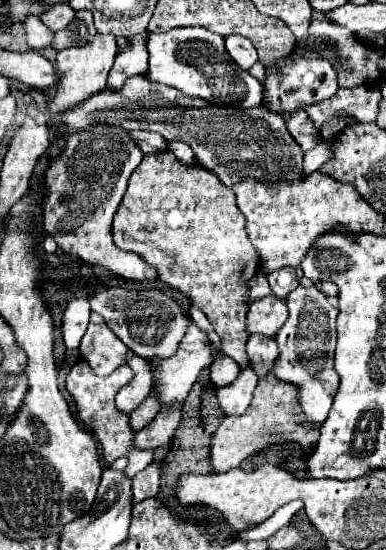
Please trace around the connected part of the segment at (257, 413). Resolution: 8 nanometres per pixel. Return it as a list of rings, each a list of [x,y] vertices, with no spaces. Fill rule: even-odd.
[[[266,375],[264,379],[258,381],[254,399],[246,409],[246,413],[222,419],[218,431],[212,437],[212,451],[210,451],[212,465],[216,471],[228,471],[232,467],[238,467],[250,455],[286,441],[298,441],[304,453],[310,455],[318,441],[318,429],[312,427],[306,421],[306,415],[300,411],[294,387],[284,381],[278,381],[274,375]]]

